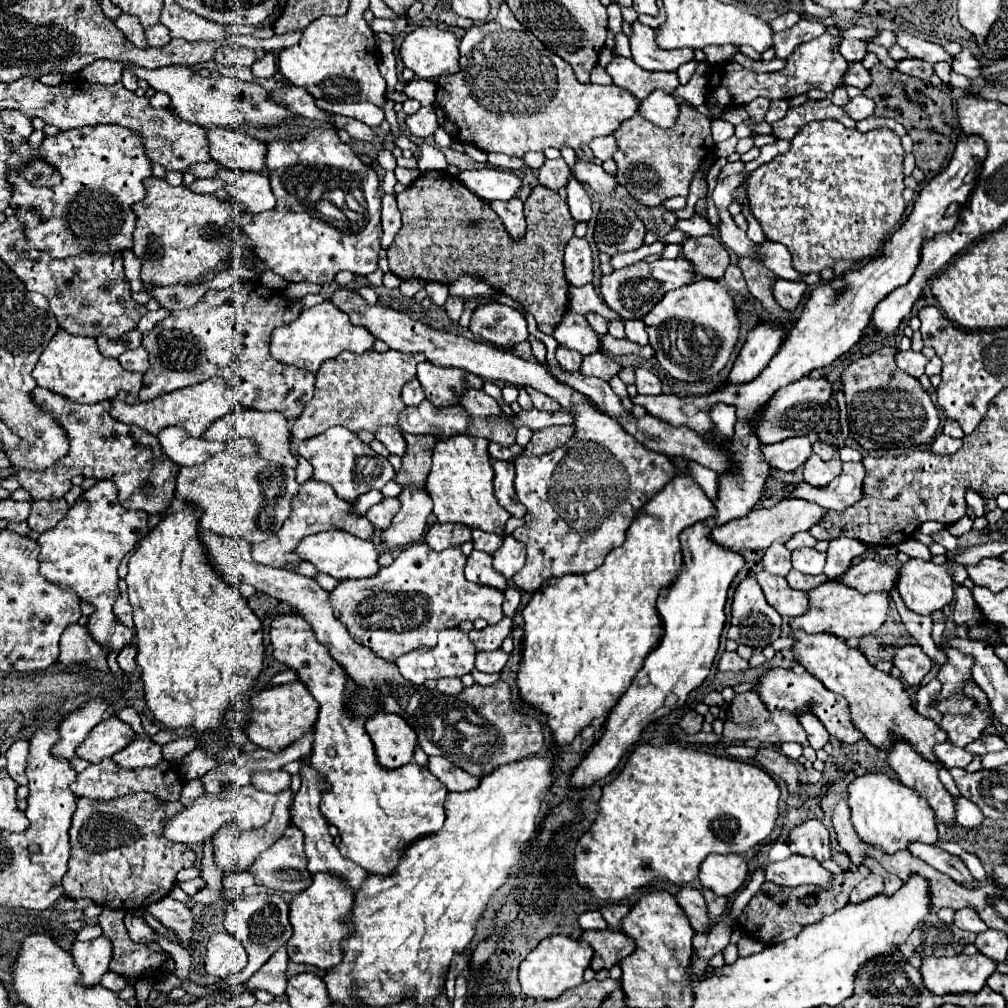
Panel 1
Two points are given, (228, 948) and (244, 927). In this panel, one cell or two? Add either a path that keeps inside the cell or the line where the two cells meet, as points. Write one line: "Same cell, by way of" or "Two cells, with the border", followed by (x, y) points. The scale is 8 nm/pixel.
Two cells, with the border (217, 980), (225, 979), (231, 974), (241, 973), (248, 964), (245, 947), (226, 931)

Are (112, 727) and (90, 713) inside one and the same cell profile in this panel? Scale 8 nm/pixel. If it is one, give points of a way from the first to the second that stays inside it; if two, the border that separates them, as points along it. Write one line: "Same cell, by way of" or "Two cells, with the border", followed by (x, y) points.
Two cells, with the border (76, 755), (77, 748), (85, 740), (87, 734), (101, 720), (104, 720), (111, 714)

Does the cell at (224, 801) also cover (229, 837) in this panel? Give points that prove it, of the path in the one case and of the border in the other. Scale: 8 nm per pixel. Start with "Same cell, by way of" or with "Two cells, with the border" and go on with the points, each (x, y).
Two cells, with the border (213, 837), (216, 836), (220, 829), (225, 827), (225, 824), (230, 822), (238, 824), (238, 831), (248, 831)

